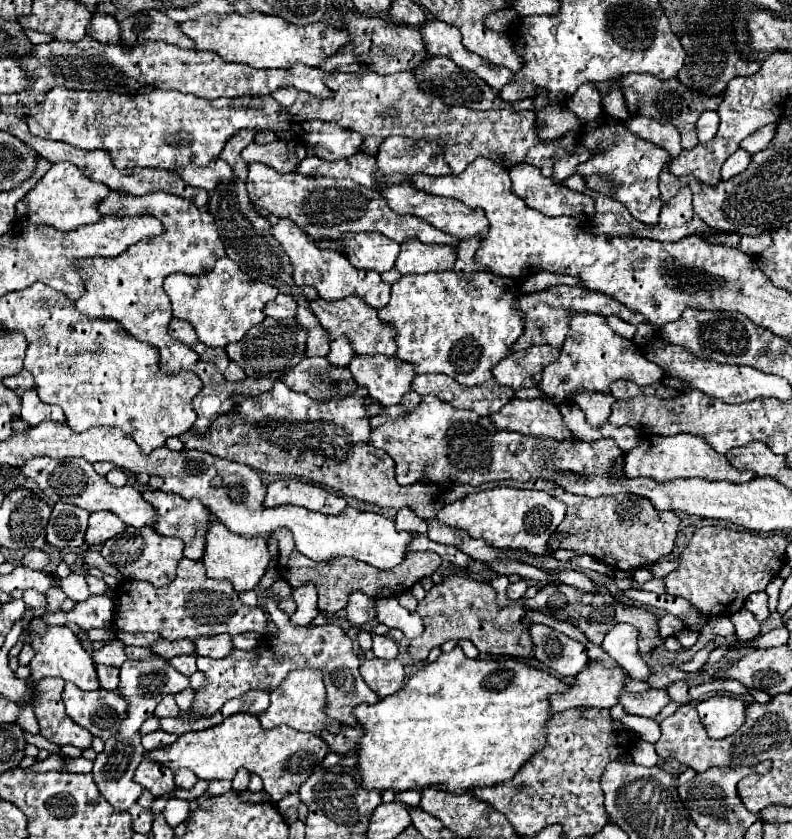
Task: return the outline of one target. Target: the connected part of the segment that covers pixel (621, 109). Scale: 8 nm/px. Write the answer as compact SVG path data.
M615 86L615 88L609 88L607 96L603 98L603 110L613 116L613 118L621 118L621 120L627 120L631 114L627 112L627 106L625 106L625 98L621 94L621 88Z

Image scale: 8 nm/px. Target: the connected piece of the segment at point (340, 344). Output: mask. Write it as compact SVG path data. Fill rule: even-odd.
M341 336L331 342L331 352L329 352L327 360L333 366L347 366L351 362L351 358L353 358L353 348L351 348L351 342L347 336Z

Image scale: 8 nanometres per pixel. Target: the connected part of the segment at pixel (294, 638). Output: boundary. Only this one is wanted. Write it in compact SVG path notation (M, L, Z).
M265 598L265 610L271 618L271 622L277 626L275 636L267 636L259 640L259 646L251 652L233 650L227 658L197 658L199 672L205 674L205 682L201 688L195 690L193 700L193 718L211 718L221 710L221 706L231 700L239 698L249 690L265 690L273 692L279 682L295 668L317 668L323 672L323 682L327 688L327 700L329 706L325 706L325 714L343 726L357 726L357 720L353 720L353 708L357 704L375 704L379 702L377 694L365 684L365 680L359 674L359 658L353 652L353 644L349 636L343 632L337 624L325 624L325 626L297 626L291 622L291 618L279 610L279 604L275 598Z

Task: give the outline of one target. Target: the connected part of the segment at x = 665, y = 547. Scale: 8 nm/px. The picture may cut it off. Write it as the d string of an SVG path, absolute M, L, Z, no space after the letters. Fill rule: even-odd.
M529 480L521 484L521 488L545 490L553 498L567 504L567 516L555 530L565 538L559 538L557 542L553 542L551 546L555 548L572 550L578 555L590 555L615 570L618 568L625 572L655 564L659 558L669 556L673 552L675 536L681 520L677 518L675 512L657 512L649 500L637 494L587 498L587 496L569 494L551 480Z

